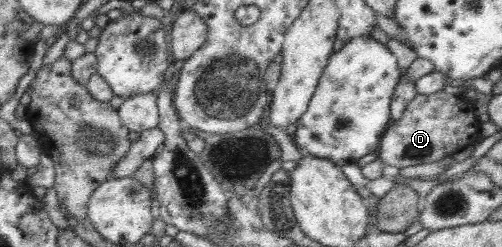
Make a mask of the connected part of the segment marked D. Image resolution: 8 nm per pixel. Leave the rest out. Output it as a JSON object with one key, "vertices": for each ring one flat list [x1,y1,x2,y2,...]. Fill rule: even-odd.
{"vertices":[[434,92,433,94,428,94,427,96,424,96,422,94,418,94,414,99,412,99,404,109,404,112,402,116,393,123,390,123,390,125,385,129,384,134,381,136,379,148,377,151,377,156,382,159,382,161,385,162,386,165,390,166,396,166,396,168,402,169,406,167,416,166,419,164,424,163,431,163,434,161,438,161,440,159,444,159,444,157,450,157,454,153,462,150,465,146,470,145,476,145,478,142,482,140,481,133,479,132,481,130,481,121,478,120,476,117,476,107,475,102,468,100,464,96,458,96,458,95,452,95,452,94,446,94,446,92]]}

